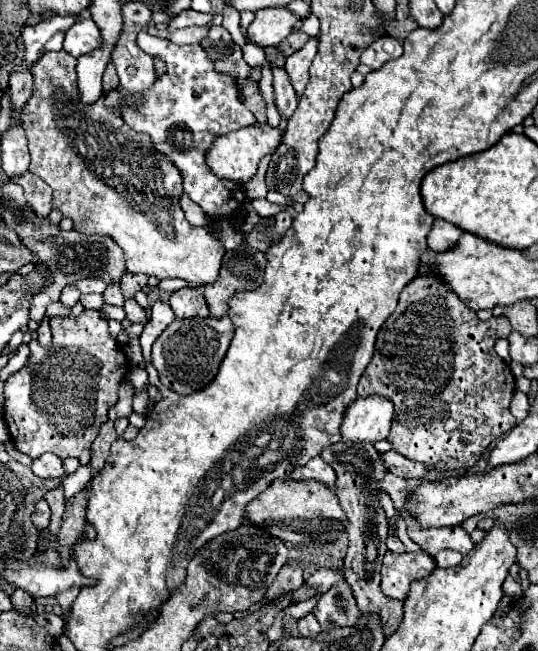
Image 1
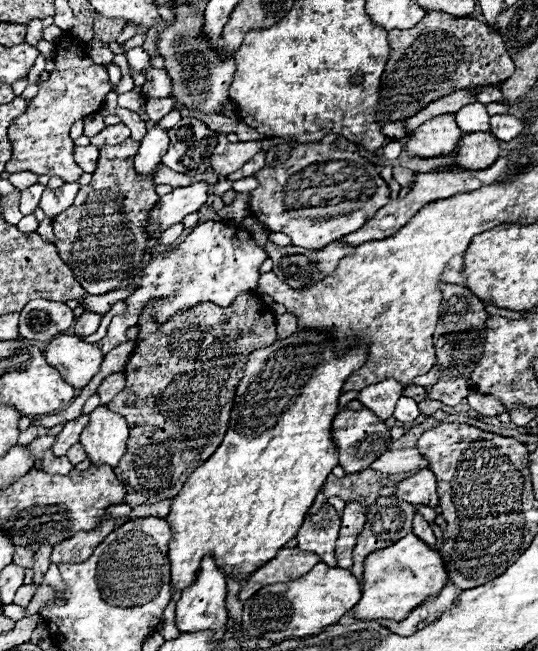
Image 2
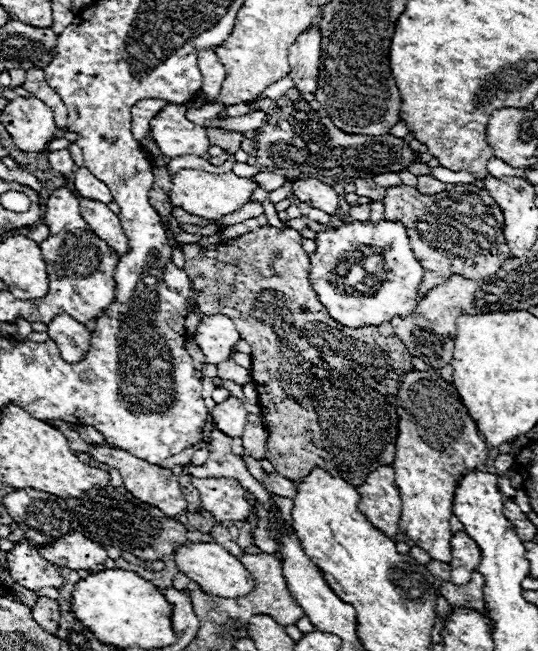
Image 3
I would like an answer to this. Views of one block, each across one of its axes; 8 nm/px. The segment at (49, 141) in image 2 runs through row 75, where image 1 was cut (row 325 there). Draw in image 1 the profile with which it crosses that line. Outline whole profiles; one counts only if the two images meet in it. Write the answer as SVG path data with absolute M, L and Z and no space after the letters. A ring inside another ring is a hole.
M84 310L78 320L70 318L50 318L52 344L42 348L36 340L30 346L30 358L24 368L12 374L4 384L4 420L8 424L10 436L20 452L30 458L40 458L40 454L52 452L62 460L74 456L80 464L90 462L90 446L98 436L102 422L108 420L108 410L118 400L118 384L126 378L128 360L118 342L108 332L108 322L100 318L98 310Z

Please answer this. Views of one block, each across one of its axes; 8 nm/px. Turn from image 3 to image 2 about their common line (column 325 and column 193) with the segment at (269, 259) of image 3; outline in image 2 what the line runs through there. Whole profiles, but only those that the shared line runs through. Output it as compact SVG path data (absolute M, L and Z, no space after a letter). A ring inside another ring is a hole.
M242 292L228 308L220 308L212 302L200 302L194 308L176 312L164 324L156 324L152 320L154 302L156 298L150 300L140 314L140 334L124 370L126 390L108 404L108 408L116 414L122 414L130 426L128 452L120 460L120 466L114 468L114 472L126 488L124 504L132 508L174 498L182 490L192 470L216 452L228 428L232 398L236 382L242 374L244 358L252 350L268 346L268 342L276 340L276 318L270 306L264 304L256 292ZM126 392L134 392L138 396L132 408L124 406Z

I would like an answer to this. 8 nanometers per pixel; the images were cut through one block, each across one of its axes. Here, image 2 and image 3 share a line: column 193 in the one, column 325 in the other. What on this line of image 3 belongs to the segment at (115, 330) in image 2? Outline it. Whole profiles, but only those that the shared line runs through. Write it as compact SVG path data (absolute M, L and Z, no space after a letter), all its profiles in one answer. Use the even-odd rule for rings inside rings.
M368 220L344 224L340 228L320 232L316 236L316 246L318 250L310 256L310 282L320 302L338 324L350 328L380 326L382 322L390 322L394 316L406 318L406 314L410 314L418 304L418 286L424 270L416 260L406 228L400 222L382 220L372 224ZM358 282L366 284L370 294L356 292L354 286Z

